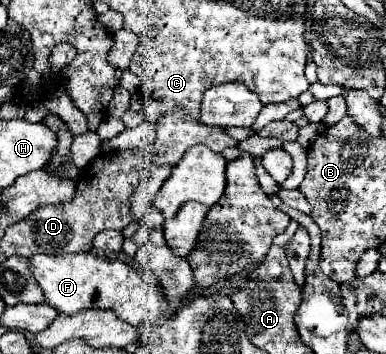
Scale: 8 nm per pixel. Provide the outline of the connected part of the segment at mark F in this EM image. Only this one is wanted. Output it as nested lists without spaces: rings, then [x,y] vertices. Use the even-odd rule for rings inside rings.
[[[94,253],[78,255],[34,255],[30,257],[30,271],[44,293],[44,303],[62,313],[78,313],[84,309],[110,309],[122,321],[140,327],[144,323],[158,323],[166,311],[162,287],[156,281],[144,279],[142,273],[116,259],[102,259]]]

